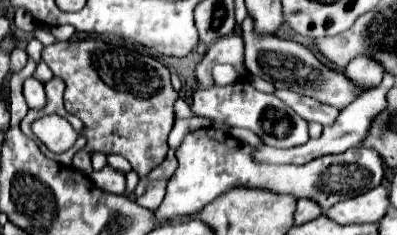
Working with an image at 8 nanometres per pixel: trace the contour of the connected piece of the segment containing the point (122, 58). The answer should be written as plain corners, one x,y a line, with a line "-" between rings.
68,40
68,42
56,42
52,46
46,46
42,52
42,60
50,66
54,76
64,78
66,92
64,92
64,104
66,110
74,116
78,116
86,124
86,146
76,152
76,158
72,160
72,166
84,174
90,176
92,152
102,154
120,154
124,156
134,172
140,178
146,178
158,164
166,160
168,154
168,134
174,126
174,102
178,100
178,92
172,88
170,82
170,70
158,62
152,56
140,54
136,50
130,50
126,46
108,44
104,40

